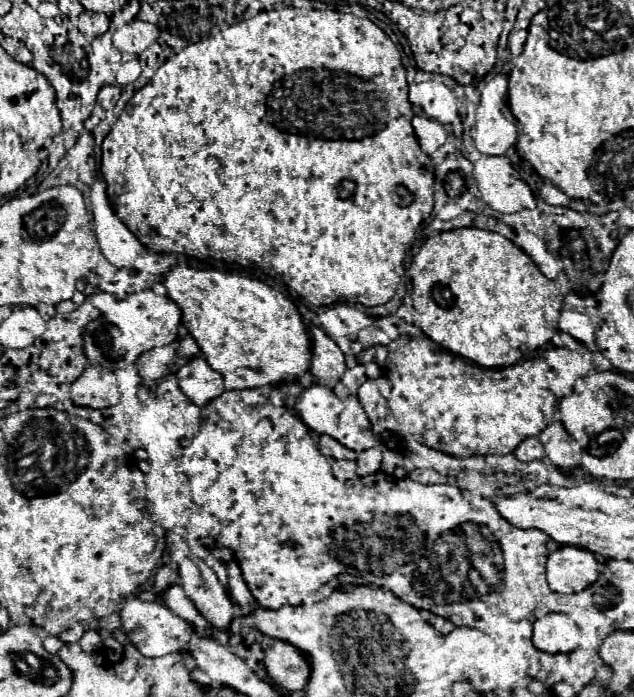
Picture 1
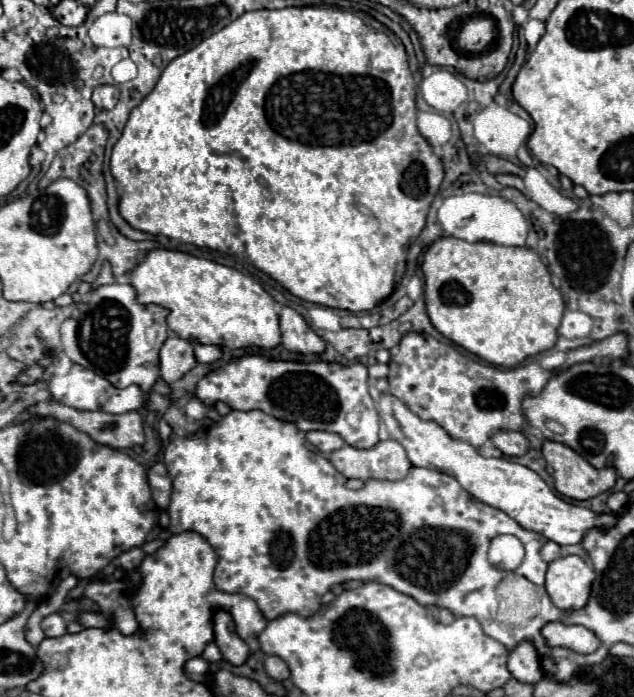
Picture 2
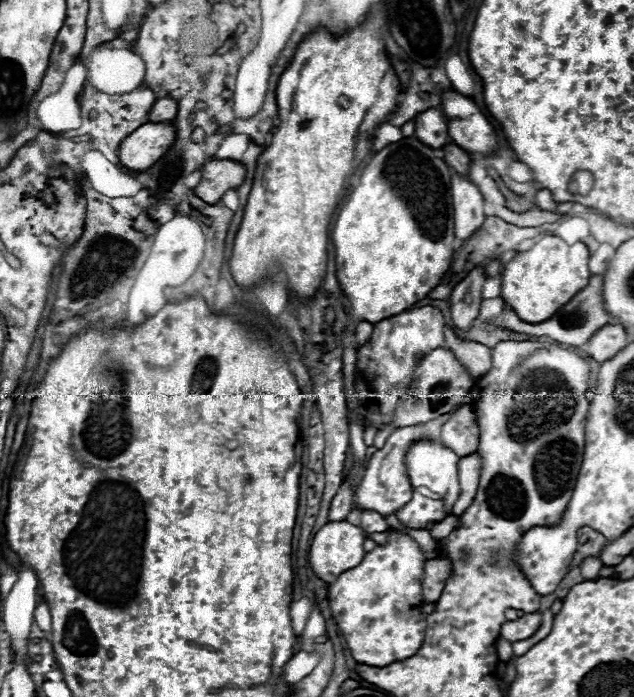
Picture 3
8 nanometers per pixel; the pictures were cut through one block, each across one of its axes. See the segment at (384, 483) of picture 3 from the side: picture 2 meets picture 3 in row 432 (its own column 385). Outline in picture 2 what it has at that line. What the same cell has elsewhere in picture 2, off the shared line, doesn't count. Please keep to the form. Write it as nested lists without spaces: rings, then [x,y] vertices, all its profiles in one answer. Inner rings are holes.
[[[382,392],[376,404],[378,404],[378,414],[386,424],[390,438],[398,440],[404,446],[414,466],[422,466],[422,468],[436,466],[440,472],[452,474],[460,482],[460,486],[468,490],[468,494],[472,494],[476,500],[488,506],[506,512],[526,530],[534,530],[546,536],[548,540],[554,540],[560,546],[564,546],[564,544],[580,544],[584,534],[592,526],[612,526],[612,522],[616,522],[616,512],[594,514],[588,508],[564,502],[546,486],[546,482],[534,470],[522,464],[510,462],[506,458],[484,458],[472,444],[450,438],[450,434],[436,422],[420,420],[402,400],[392,396],[390,392]]]

